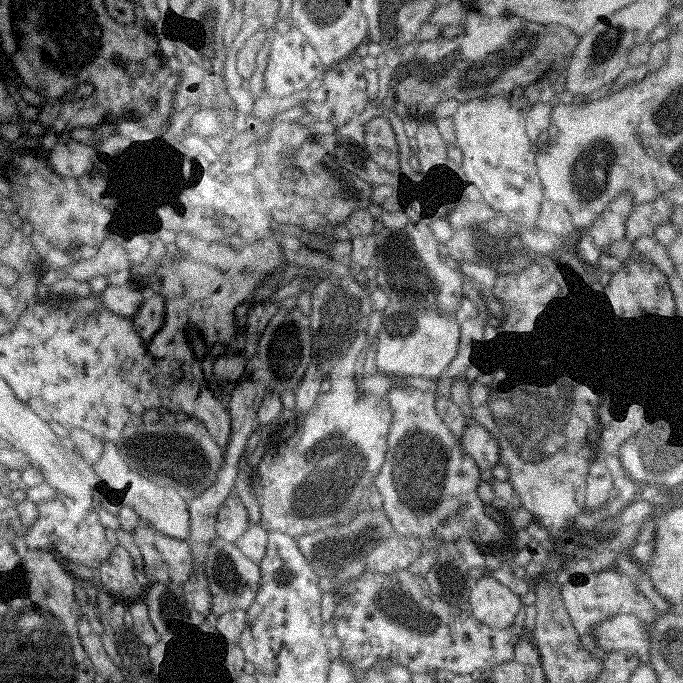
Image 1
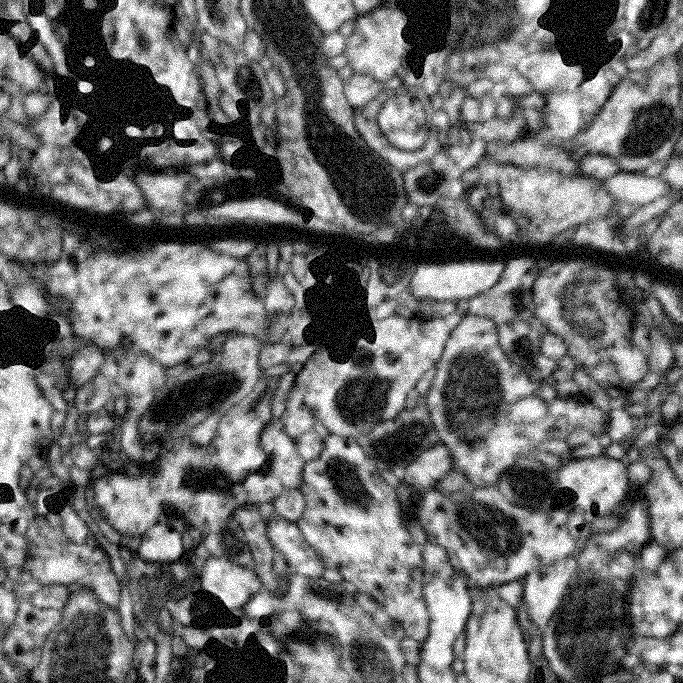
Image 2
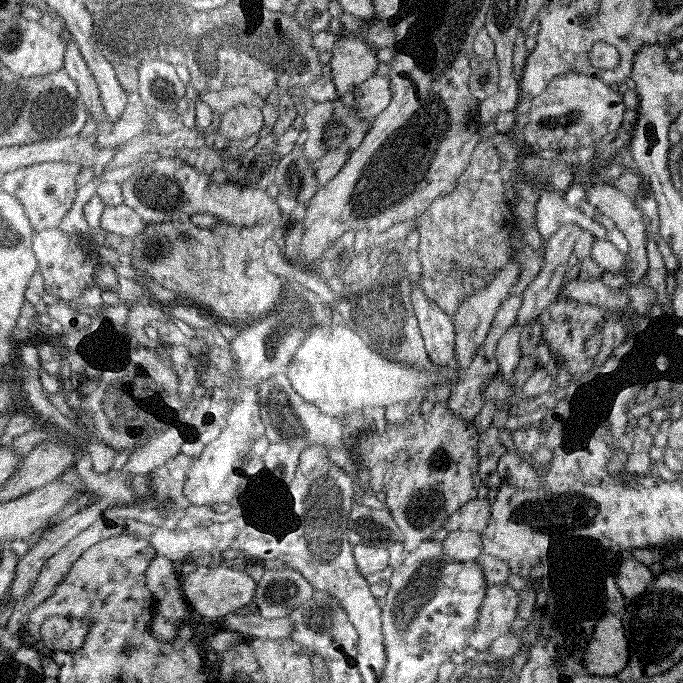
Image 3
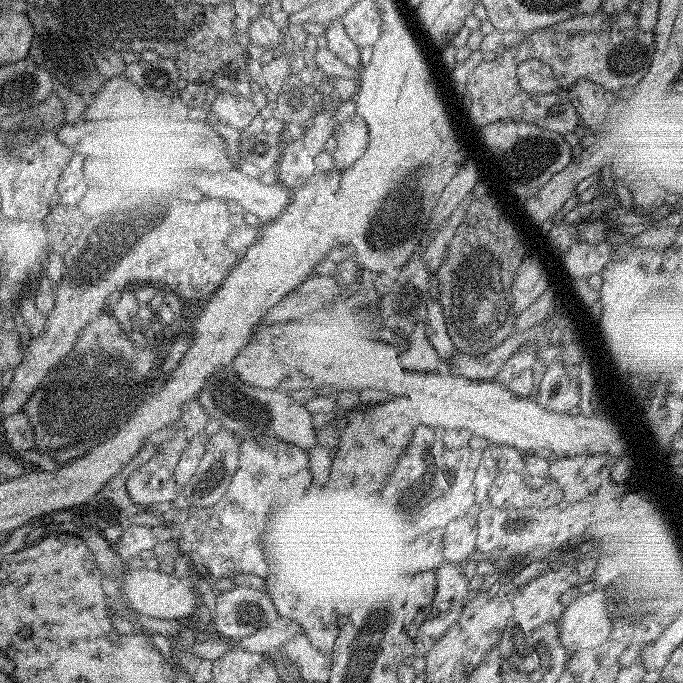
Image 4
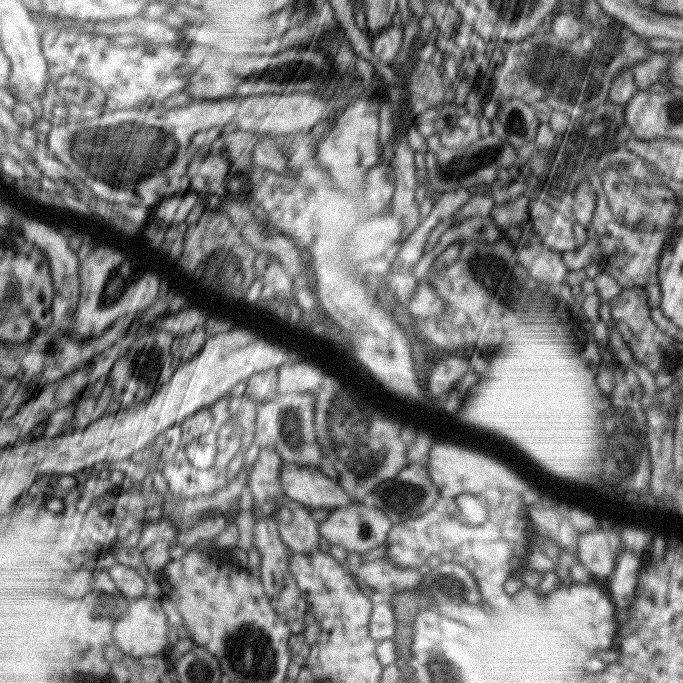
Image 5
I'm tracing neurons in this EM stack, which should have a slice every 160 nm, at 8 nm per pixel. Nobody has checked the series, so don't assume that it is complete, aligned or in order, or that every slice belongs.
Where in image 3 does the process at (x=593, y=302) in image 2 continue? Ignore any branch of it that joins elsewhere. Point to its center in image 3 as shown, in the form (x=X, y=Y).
(x=213, y=479)

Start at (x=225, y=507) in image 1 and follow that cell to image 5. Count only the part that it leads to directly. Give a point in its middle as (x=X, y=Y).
(x=308, y=487)

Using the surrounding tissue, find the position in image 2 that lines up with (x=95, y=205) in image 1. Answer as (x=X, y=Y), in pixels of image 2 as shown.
(x=136, y=192)

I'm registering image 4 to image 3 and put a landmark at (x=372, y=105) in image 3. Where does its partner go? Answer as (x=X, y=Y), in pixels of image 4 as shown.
(x=357, y=143)

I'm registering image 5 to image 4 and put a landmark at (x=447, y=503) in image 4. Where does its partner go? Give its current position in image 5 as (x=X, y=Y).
(x=272, y=472)

